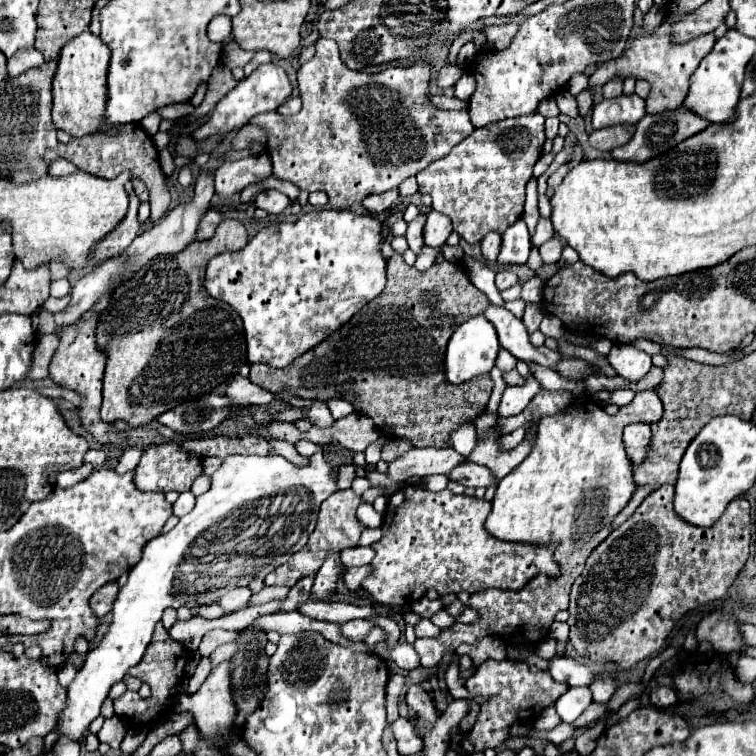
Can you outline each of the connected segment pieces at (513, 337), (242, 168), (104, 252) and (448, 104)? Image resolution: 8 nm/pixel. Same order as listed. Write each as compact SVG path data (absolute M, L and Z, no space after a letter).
M490 305L484 313L484 317L496 327L498 339L502 349L512 353L516 359L522 361L534 361L544 367L556 367L560 361L558 351L550 351L548 347L534 347L530 343L530 335L522 323L522 319L514 317L508 309Z
M268 151L260 153L260 157L230 161L220 165L214 173L216 193L220 197L232 197L236 193L242 193L242 189L246 189L248 185L264 183L270 175L272 175L272 159L268 157Z
M130 193L130 209L128 209L128 215L126 219L110 233L106 235L98 245L96 245L96 251L92 255L92 265L94 263L102 263L104 259L110 259L114 255L120 255L128 249L128 245L134 241L134 237L140 233L140 223L136 219L136 211L138 211L138 205L140 205L140 199L136 193Z
M448 95L432 97L432 103L440 109L466 109L466 101L456 99L456 97L448 97Z

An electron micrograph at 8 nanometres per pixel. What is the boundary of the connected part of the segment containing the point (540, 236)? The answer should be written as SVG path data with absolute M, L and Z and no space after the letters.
M540 217L536 226L536 233L534 233L534 237L532 237L532 245L534 245L534 247L540 247L544 241L552 239L554 234L555 231L554 227L552 227L551 220Z

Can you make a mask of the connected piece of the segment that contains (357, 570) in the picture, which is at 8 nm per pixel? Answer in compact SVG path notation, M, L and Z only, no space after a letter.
M352 567L344 573L344 585L348 589L360 589L360 583L364 577L368 577L370 567Z

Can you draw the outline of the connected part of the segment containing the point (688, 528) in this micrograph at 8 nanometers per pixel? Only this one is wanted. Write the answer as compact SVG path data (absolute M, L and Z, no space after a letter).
M672 485L654 489L634 511L634 515L594 549L586 561L586 569L574 581L568 607L568 625L570 643L580 657L600 665L616 665L618 671L632 669L638 661L654 655L664 645L668 633L686 611L722 599L744 569L752 541L748 501L742 497L734 499L716 525L710 529L700 529L696 525L686 525L680 517L676 517L672 497Z

